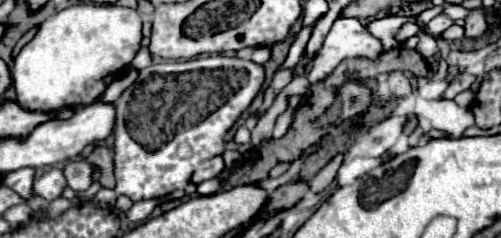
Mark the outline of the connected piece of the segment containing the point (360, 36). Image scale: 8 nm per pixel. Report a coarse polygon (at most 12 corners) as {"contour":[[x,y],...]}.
{"contour":[[340,16],[308,80],[324,80],[346,58],[374,60],[382,42],[358,18]]}

